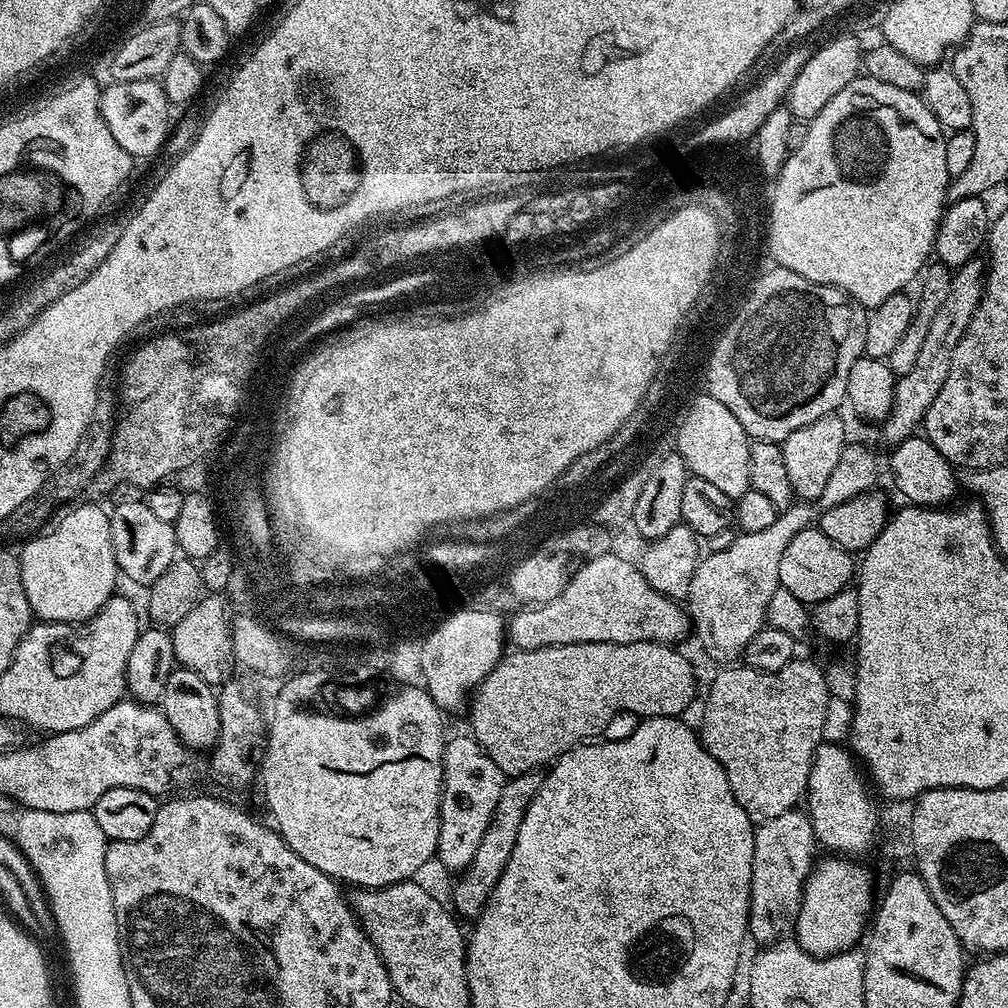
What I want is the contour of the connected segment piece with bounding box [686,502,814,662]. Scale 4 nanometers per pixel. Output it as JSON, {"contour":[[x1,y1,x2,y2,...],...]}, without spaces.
{"contour":[[794,502,777,515,774,526,769,526,761,532,746,532,737,535,736,541,726,546,726,550,708,552,697,564,686,597,686,611,690,617,691,627,694,629,694,636,696,632,705,654,710,659,724,660,720,662,739,661,743,657,746,646,750,646,750,640,754,638,754,634,758,634,758,630,765,627,768,607,777,588,780,587,778,562,786,546,790,546,790,538,794,538,794,534,798,534,813,523,812,508,811,503]]}

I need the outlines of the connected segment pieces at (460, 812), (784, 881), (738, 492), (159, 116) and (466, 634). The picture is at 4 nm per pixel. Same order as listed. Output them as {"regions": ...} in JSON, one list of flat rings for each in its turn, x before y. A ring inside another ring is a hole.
{"regions":[[[471,735,456,736,453,740,451,737,445,743,444,793,440,795,440,829,435,859,453,874,463,872,470,862,474,862,474,854,478,846,482,846,482,834,486,834,486,826,490,826,490,818,494,818,494,805,502,795,505,779,504,772,494,766,490,754,486,754]],[[793,810,786,814,778,814,778,818,770,818,756,828,752,897,748,907,748,936,756,939,757,945,767,946,793,931,796,916,800,913,800,899,804,896,804,884,818,860,816,850,818,851,818,843,812,829,812,821,803,811]],[[696,394,683,409,677,430,675,451,684,460,691,475,706,478,722,494,734,502,752,487,750,482,750,438,742,430,742,422,718,402,718,398,707,394],[688,405,689,408,688,408]],[[117,79,117,84,105,87,100,93,100,113,114,138,133,158,148,156,152,158,164,147,164,141,170,135,168,111,170,105,164,85,159,79,155,80,126,80]],[[467,606,461,612,452,612,428,637,423,637,423,646,418,655,418,665,425,671,423,687,430,694,432,701,445,713,452,712,455,708,465,707,470,693,494,670,494,666,505,655,506,647,506,624,501,613,480,610,473,606]]]}

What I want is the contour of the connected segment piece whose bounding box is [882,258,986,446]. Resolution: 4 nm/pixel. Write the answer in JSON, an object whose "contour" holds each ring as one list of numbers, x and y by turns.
{"contour":[[977,258,966,262,961,268,952,273,950,291,942,306,930,318,930,328,926,330,926,338,914,361,910,374,899,377,896,381,896,389,893,392,892,410,882,421,884,436,889,440,889,445,895,446,910,438,923,425,924,415,930,410,934,398,938,398,938,390,946,383,946,374,950,374,950,362,954,358,954,350,958,342,964,337,972,316,980,305,980,299,984,296,984,277,986,264,983,259]]}

